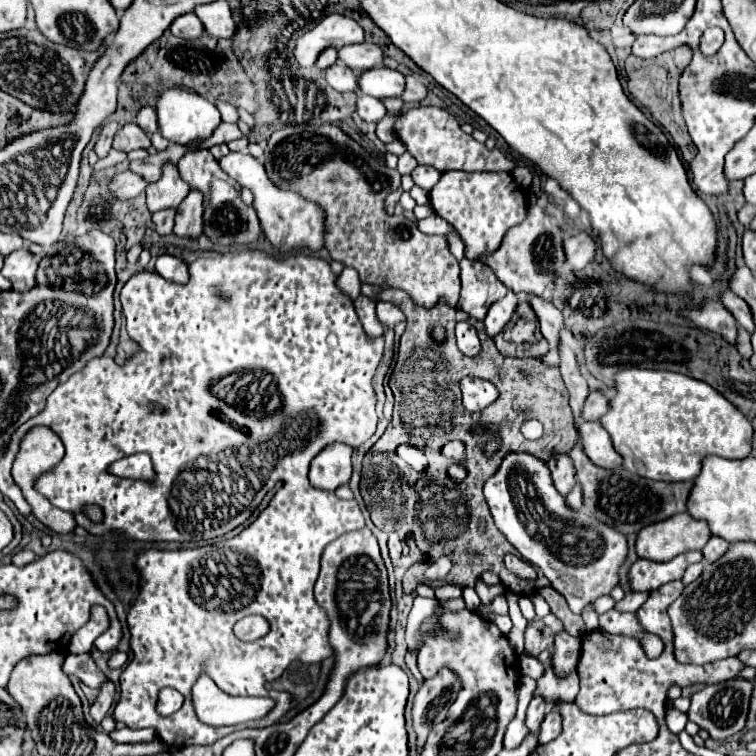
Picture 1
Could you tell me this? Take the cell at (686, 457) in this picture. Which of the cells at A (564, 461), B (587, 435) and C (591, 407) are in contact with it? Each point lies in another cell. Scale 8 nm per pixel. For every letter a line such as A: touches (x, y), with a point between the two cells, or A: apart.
A: apart
B: touches (611, 442)
C: touches (607, 408)

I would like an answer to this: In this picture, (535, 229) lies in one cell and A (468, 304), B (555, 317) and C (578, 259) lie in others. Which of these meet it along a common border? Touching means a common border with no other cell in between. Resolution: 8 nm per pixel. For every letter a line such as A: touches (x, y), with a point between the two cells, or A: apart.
A: touches (494, 274)
B: touches (532, 294)
C: touches (563, 250)

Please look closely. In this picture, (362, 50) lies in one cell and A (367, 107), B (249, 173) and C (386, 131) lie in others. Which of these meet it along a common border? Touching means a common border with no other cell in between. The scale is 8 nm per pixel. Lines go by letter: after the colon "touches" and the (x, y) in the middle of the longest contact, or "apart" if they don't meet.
A: apart
B: apart
C: apart

